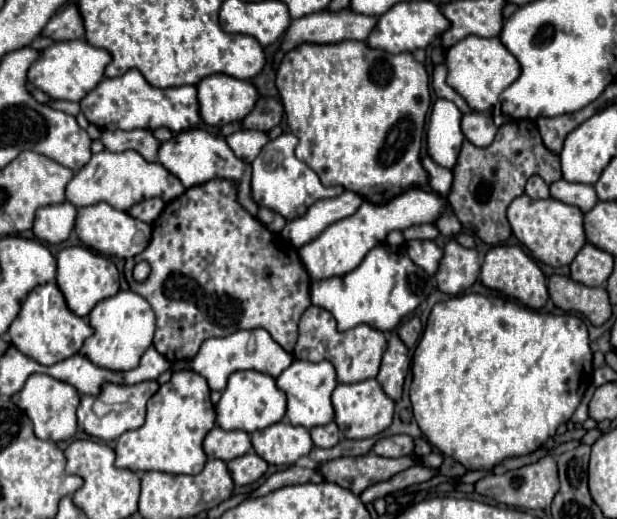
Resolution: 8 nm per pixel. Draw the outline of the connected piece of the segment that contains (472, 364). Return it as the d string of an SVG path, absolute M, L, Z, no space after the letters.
M461 294L443 302L437 302L429 314L427 326L423 330L423 336L413 352L413 364L411 364L411 406L413 406L413 416L421 428L421 432L427 436L427 440L439 448L445 456L455 458L461 462L467 470L491 470L499 466L505 458L515 458L515 456L527 456L535 452L547 438L555 436L557 426L565 424L575 408L579 406L587 386L591 384L593 376L593 364L591 364L591 348L589 348L589 334L587 326L583 320L575 314L541 314L535 312L523 304L517 304L515 300L507 300L501 296L481 296L481 294Z

